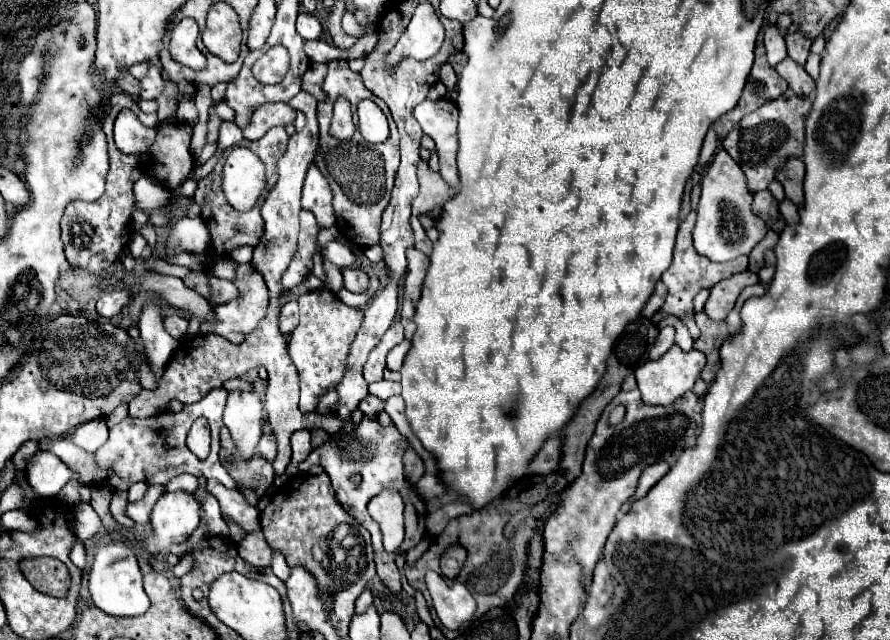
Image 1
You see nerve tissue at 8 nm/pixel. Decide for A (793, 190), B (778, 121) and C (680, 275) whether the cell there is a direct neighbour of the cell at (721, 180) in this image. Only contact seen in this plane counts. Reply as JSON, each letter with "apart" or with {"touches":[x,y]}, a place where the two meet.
{"A":"apart","B":{"touches":[740,168]},"C":{"touches":[705,255]}}

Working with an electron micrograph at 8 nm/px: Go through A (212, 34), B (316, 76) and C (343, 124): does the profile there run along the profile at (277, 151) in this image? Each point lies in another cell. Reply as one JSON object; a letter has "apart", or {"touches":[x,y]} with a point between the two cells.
{"A":"apart","B":"apart","C":"apart"}

